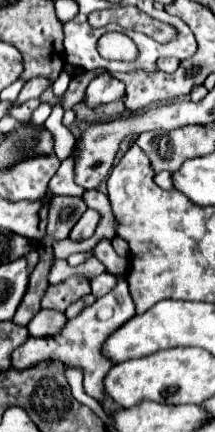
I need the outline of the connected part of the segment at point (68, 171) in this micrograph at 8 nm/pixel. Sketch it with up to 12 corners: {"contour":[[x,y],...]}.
{"contour":[[62,162],[50,192],[56,196],[82,196],[74,182],[74,162]]}

